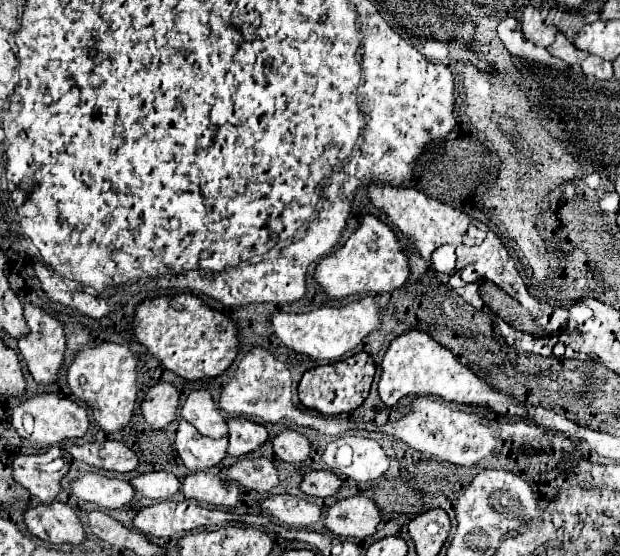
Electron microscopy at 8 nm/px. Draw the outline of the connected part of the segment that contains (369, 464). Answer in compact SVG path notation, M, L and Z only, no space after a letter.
M342 436L326 446L322 460L334 470L356 482L380 478L388 468L388 456L376 440L360 436Z

